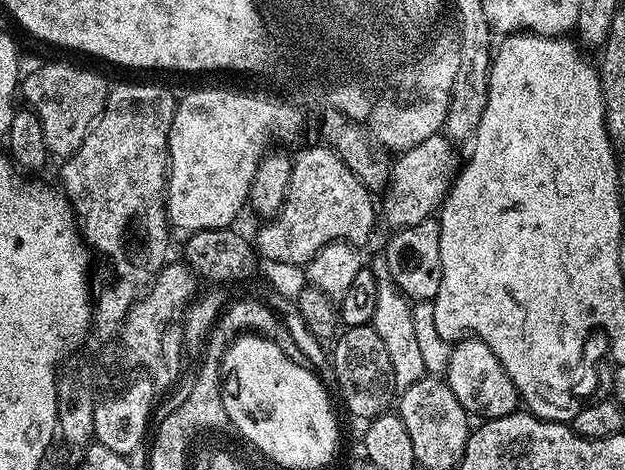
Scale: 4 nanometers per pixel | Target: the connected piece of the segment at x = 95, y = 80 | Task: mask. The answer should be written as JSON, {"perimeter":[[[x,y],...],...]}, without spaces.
{"perimeter":[[[51,62],[21,82],[21,94],[27,97],[26,105],[41,120],[41,132],[45,132],[45,144],[52,155],[70,156],[81,148],[87,133],[103,113],[107,102],[109,82],[91,70],[79,66],[66,66],[63,62]]]}

